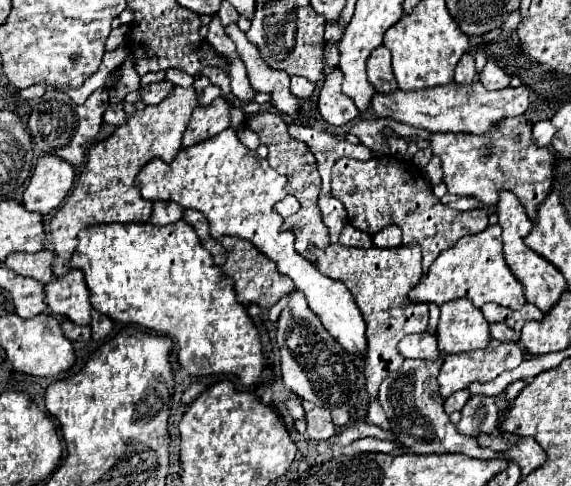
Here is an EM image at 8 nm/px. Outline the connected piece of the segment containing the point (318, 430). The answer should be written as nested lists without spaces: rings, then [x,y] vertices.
[[[314,407],[312,411],[306,413],[306,423],[308,423],[306,433],[314,441],[328,441],[330,437],[336,435],[336,425],[332,423],[328,409]]]

